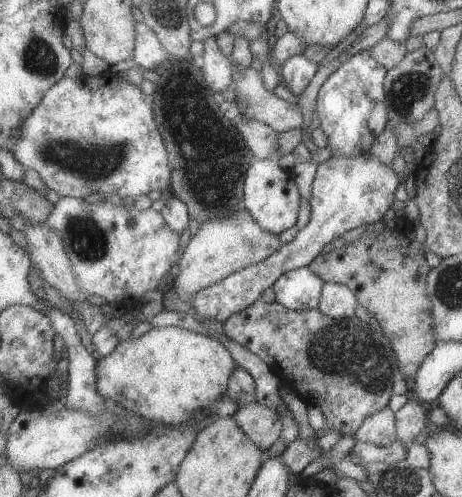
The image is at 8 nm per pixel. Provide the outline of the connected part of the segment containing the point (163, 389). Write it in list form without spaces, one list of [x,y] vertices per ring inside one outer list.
[[[152,327],[136,340],[126,339],[118,343],[112,354],[97,358],[97,390],[112,404],[120,405],[132,415],[166,425],[183,425],[200,410],[208,414],[208,410],[218,402],[218,398],[227,394],[230,374],[234,374],[236,365],[228,349],[216,338],[188,328]]]

